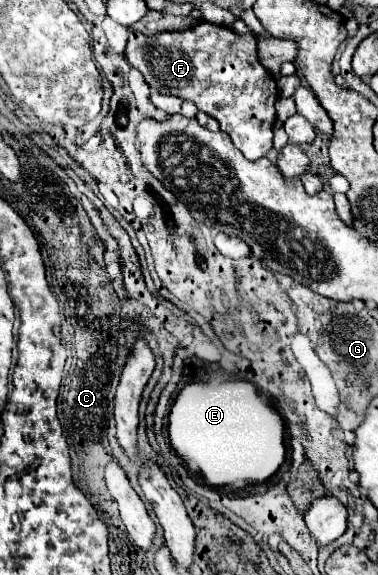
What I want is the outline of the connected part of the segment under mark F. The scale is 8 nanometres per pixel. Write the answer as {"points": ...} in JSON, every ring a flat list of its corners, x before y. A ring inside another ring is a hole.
{"points":[[206,20,180,32,160,32,154,36,144,36,130,28,124,54,126,60,142,72,150,88,192,100,202,112,216,118,220,128,248,160,264,158,272,148,278,88,276,80,256,56,256,38,252,34,236,34,228,26]]}

